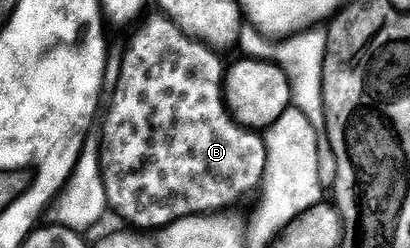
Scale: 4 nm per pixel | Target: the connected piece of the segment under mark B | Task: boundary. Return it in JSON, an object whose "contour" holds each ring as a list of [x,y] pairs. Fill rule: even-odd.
{"contour":[[[165,16],[150,18],[130,38],[126,46],[126,55],[122,58],[122,71],[118,74],[118,83],[114,86],[114,99],[110,102],[110,111],[106,114],[106,123],[100,126],[102,135],[102,179],[104,192],[108,196],[108,207],[127,222],[127,227],[142,232],[157,232],[164,226],[171,226],[176,220],[190,218],[193,214],[213,214],[225,211],[232,202],[238,201],[244,194],[254,191],[261,185],[266,171],[266,139],[261,133],[247,130],[235,122],[226,108],[224,97],[224,65],[219,51],[204,45],[196,38],[186,35],[172,19]]]}

